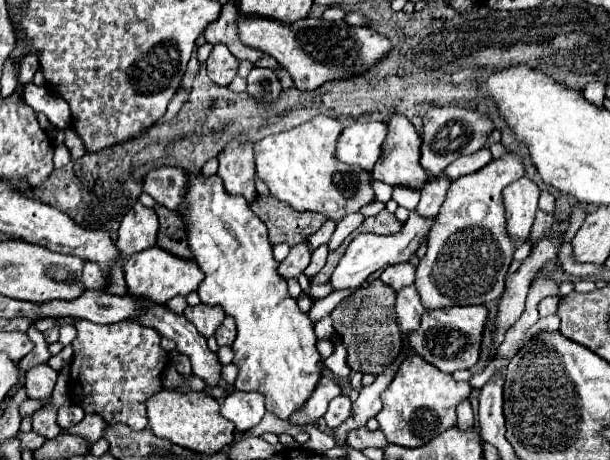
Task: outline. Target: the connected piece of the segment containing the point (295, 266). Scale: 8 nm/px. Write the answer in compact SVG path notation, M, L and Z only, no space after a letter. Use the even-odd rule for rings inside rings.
M305 242L293 246L291 252L289 252L289 256L279 264L281 278L283 278L283 280L297 278L297 276L309 266L309 258L311 258L311 252L309 252L309 248L305 246Z

